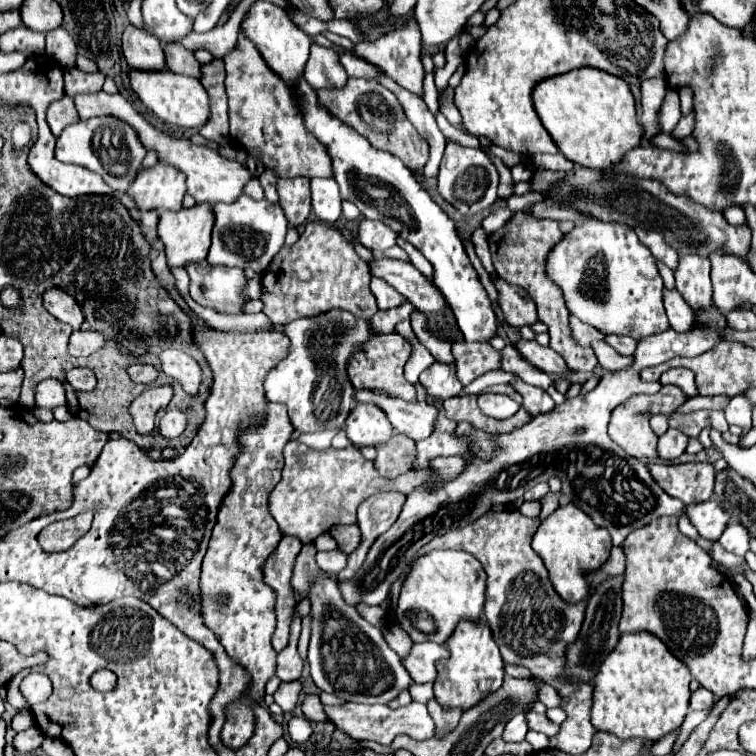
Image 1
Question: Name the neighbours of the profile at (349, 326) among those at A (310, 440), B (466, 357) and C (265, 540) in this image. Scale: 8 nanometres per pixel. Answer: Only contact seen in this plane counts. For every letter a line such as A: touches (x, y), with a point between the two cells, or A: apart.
A: touches (319, 430)
B: apart
C: touches (287, 411)

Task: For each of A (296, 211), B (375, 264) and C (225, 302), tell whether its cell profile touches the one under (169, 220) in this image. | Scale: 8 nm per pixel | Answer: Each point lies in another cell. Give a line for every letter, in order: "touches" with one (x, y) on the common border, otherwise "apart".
A: apart
B: apart
C: touches (195, 262)

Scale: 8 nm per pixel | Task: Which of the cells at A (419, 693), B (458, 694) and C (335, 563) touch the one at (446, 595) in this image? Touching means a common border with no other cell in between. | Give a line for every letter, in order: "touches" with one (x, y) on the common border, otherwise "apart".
A: apart
B: touches (458, 623)
C: apart

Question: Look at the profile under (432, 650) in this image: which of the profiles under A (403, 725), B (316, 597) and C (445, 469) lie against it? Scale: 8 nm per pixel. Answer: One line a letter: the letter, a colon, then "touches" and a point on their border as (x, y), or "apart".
A: apart
B: touches (407, 670)
C: apart

